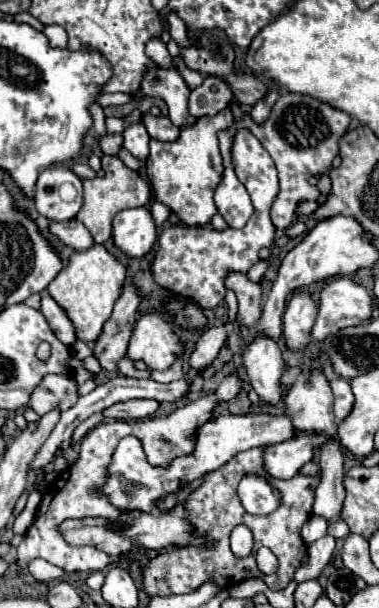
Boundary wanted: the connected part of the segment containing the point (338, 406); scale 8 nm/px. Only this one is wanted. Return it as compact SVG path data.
M339 377L339 379L329 381L329 387L333 389L333 395L335 395L335 417L341 421L343 417L347 417L347 413L353 407L355 397L351 393L351 385L347 379Z

